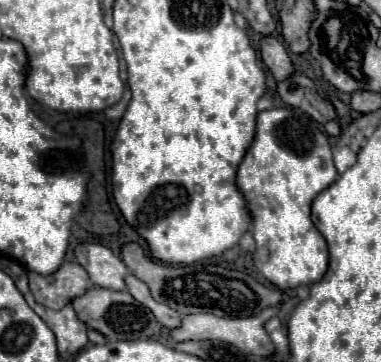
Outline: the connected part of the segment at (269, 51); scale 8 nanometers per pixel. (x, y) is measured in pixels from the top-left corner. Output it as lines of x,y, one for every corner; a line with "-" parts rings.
274,36
262,38
260,54
262,54
262,62
268,66
268,70
276,80
284,80
292,74
294,68
292,68
292,62
288,62
288,52
286,48
282,52
282,42
276,40

